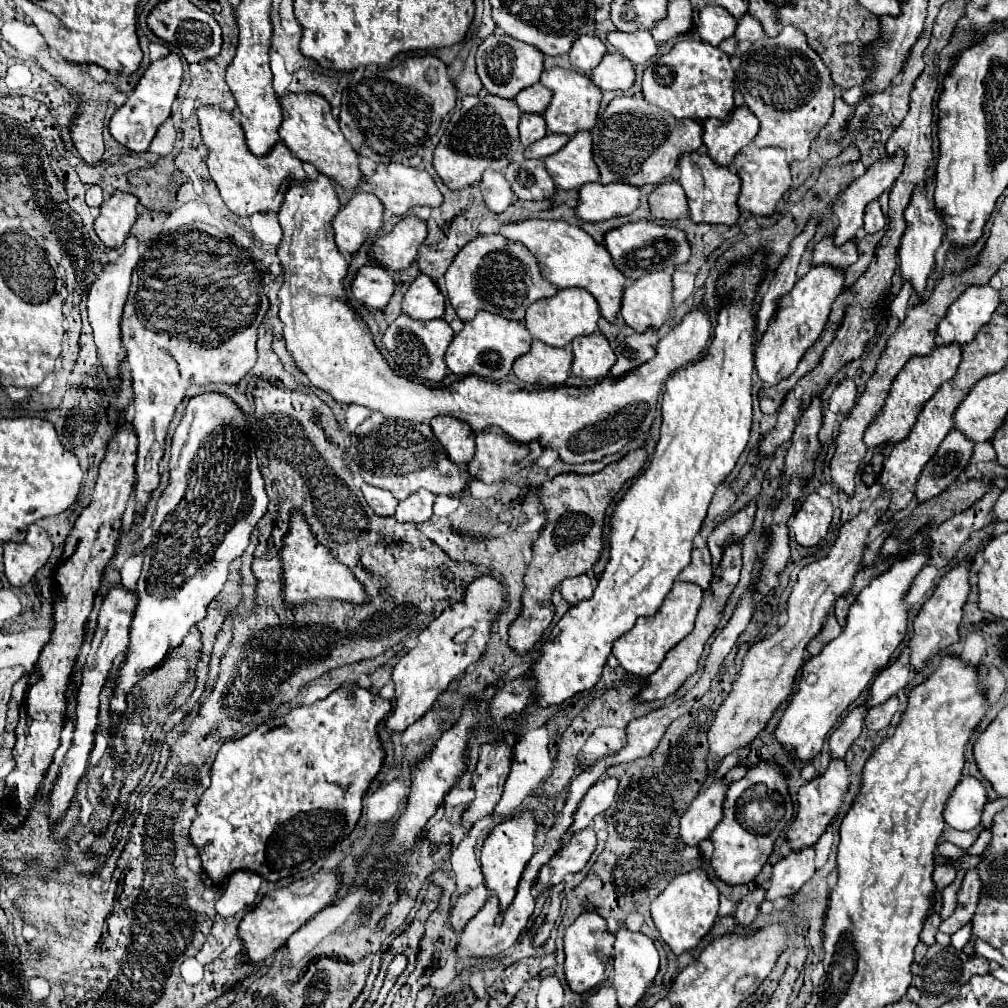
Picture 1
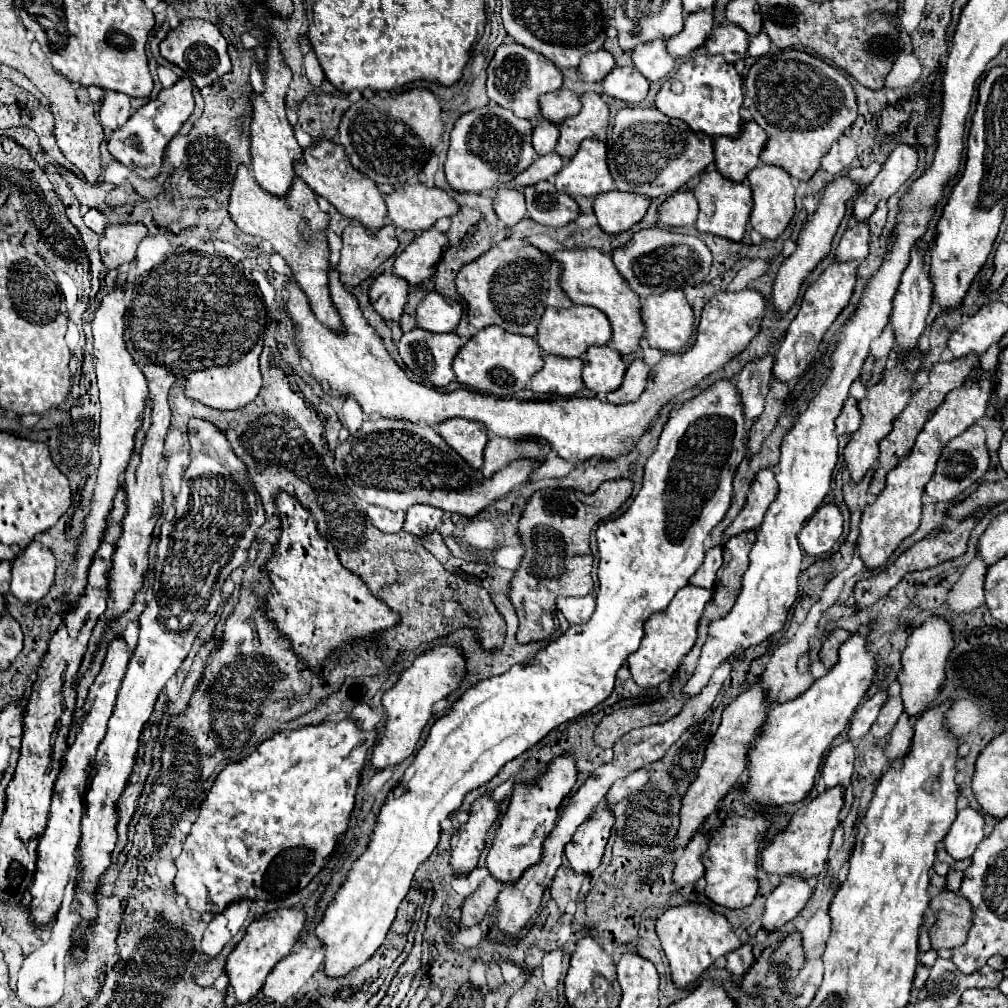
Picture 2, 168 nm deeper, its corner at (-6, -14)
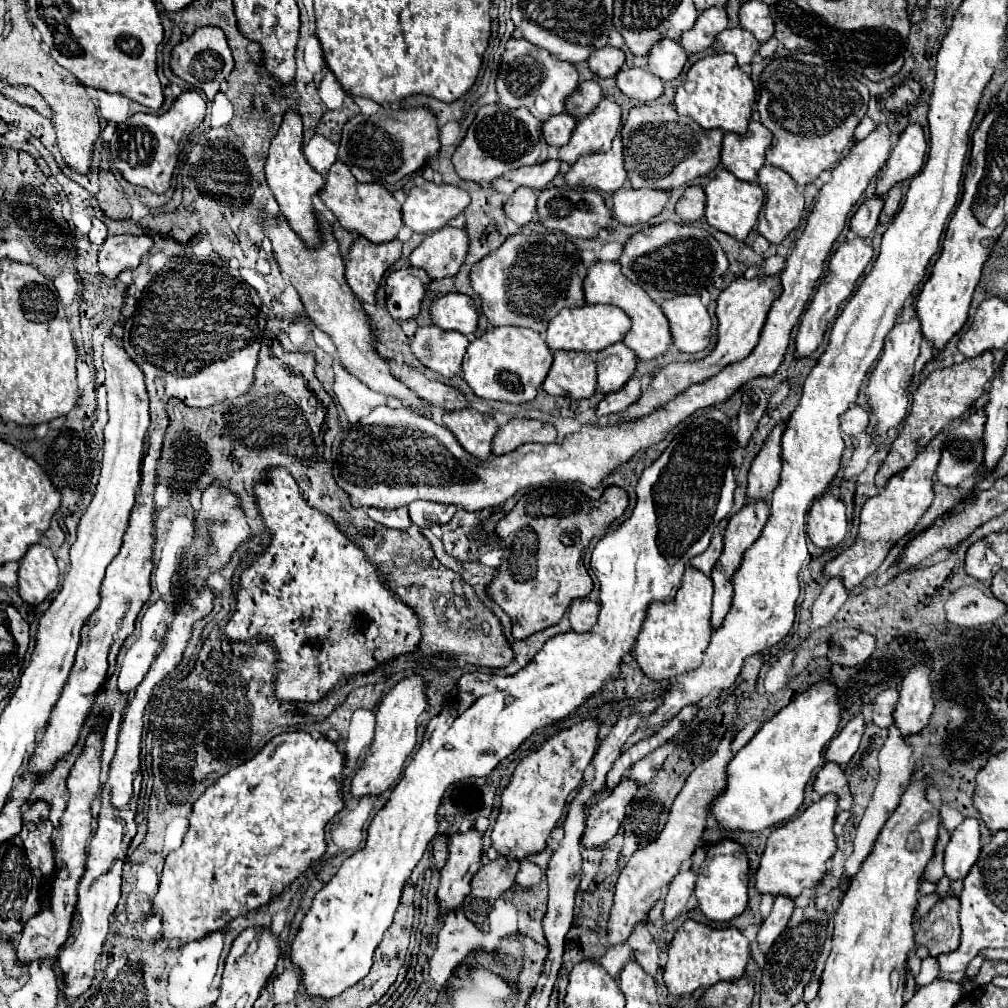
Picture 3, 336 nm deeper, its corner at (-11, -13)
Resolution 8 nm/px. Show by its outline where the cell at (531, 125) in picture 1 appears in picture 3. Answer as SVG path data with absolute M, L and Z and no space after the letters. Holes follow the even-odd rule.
M568 111L560 113L560 115L554 115L552 119L548 119L542 127L542 133L544 133L544 139L550 143L550 145L556 145L556 147L562 147L570 141L570 135L576 127L576 119L574 115L570 115Z

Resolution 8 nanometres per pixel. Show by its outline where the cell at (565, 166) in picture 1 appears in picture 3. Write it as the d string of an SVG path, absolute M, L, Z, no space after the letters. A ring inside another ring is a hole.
M616 137L610 151L580 157L564 175L566 183L576 189L596 189L600 193L618 191L628 179L622 151L622 141Z

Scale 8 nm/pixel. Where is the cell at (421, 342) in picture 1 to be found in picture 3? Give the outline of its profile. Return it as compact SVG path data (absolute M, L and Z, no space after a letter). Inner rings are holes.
M436 325L418 327L412 339L412 353L430 371L450 379L462 371L468 339L458 331L444 331Z

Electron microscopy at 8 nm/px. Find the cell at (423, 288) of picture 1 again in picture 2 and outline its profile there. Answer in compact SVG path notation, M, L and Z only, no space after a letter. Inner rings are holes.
M429 292L417 306L417 326L427 332L451 332L459 324L461 310L459 302L449 300L439 292Z

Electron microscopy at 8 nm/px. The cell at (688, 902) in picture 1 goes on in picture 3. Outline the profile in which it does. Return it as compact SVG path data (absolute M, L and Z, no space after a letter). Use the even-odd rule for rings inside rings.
M686 921L674 935L664 967L664 983L676 997L706 989L718 981L736 981L744 975L750 957L750 941L734 927L712 929L708 925Z

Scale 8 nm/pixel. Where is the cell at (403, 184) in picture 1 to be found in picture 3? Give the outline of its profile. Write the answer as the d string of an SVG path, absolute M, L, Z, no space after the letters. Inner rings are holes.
M422 183L410 189L402 205L402 219L416 233L442 229L450 219L460 215L470 203L466 191L454 185Z

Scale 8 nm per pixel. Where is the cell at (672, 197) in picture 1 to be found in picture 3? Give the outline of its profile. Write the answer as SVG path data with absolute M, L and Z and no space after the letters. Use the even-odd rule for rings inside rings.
M692 185L686 187L682 199L676 205L676 213L684 223L694 223L700 221L704 217L704 209L706 209L706 195L704 189L700 185Z

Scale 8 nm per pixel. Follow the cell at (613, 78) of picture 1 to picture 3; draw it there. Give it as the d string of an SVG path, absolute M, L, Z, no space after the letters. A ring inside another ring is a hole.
M640 67L622 69L616 75L616 83L624 95L628 95L630 99L642 101L642 103L656 101L664 91L662 81L656 75L652 75L650 71L640 69Z

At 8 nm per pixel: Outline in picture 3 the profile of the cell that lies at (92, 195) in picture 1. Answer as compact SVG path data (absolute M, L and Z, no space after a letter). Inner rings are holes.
M92 219L92 229L90 229L90 233L88 233L90 243L94 243L94 245L102 245L104 239L106 239L106 235L108 235L106 225L104 225L100 219Z

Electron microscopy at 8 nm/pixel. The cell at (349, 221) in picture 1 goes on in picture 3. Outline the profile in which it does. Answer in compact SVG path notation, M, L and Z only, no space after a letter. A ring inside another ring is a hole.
M356 237L346 257L346 279L354 295L368 305L374 305L378 285L392 263L400 259L402 243L398 239L390 243L368 243L364 237Z

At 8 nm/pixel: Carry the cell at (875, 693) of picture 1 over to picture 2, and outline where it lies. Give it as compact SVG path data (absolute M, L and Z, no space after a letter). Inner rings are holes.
M883 690L883 692L877 692L873 698L869 698L863 706L857 708L857 712L853 714L851 724L849 724L849 738L847 740L863 738L869 732L869 728L875 724L887 698L889 698L889 694L887 694L887 690Z

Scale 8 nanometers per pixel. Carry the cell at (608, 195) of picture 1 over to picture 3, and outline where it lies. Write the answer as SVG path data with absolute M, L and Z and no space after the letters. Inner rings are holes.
M622 187L612 195L614 221L620 221L622 225L648 223L664 209L668 197L670 195L666 191Z

